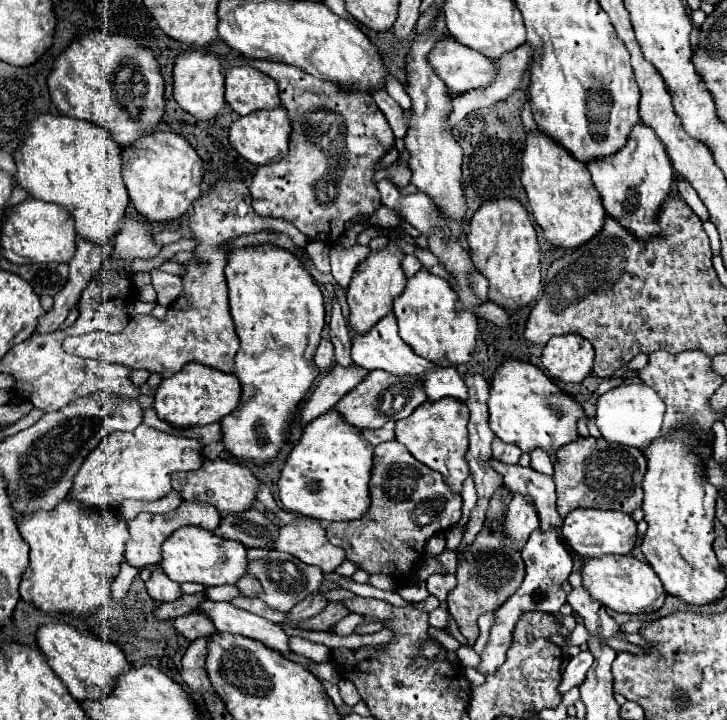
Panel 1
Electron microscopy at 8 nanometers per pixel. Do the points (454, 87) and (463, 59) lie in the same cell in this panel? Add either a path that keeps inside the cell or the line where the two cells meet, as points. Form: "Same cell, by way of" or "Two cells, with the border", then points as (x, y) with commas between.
Same cell, by way of (461, 74)

